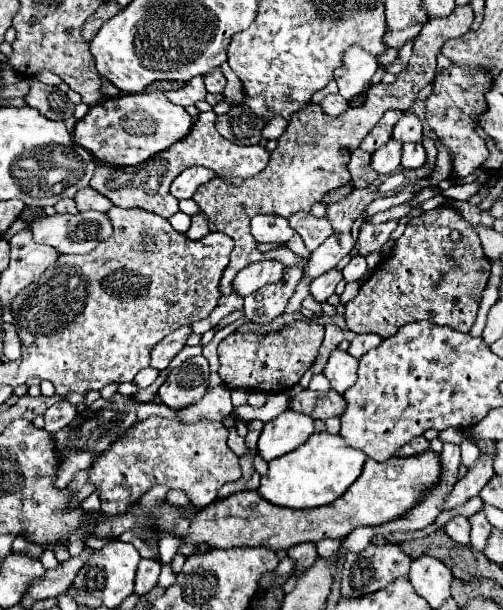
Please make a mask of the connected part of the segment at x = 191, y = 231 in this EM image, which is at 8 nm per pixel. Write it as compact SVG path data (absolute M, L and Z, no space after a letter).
M194 214L192 216L192 224L190 224L190 228L188 228L188 232L186 232L186 236L188 238L192 238L192 240L196 240L196 238L204 238L204 234L208 234L210 230L208 230L208 222L206 222L206 214Z

